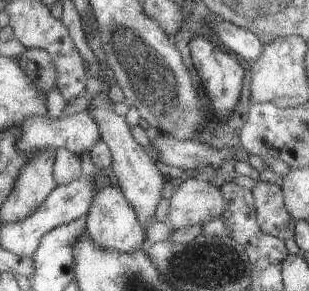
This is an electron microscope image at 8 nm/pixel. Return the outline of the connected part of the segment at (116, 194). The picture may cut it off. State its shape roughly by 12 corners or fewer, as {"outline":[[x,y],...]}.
{"outline":[[92,176],[87,233],[97,248],[131,254],[146,233],[120,186]]}

